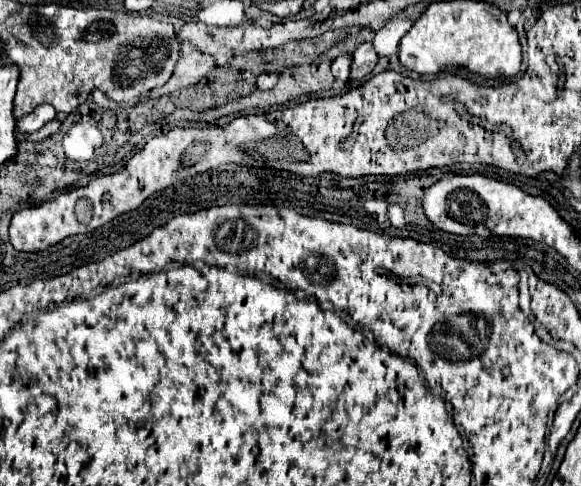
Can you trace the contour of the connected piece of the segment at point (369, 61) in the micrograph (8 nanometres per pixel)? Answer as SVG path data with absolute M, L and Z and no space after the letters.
M364 43L360 45L356 51L354 51L354 57L352 57L352 71L350 71L350 81L362 81L376 65L378 61L378 55L374 51L374 47L370 43Z

